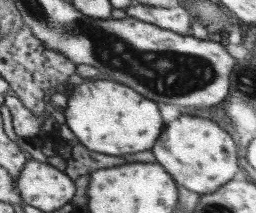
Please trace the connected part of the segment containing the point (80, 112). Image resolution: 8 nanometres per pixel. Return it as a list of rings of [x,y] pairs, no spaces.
[[[72,79],[73,90],[67,90],[67,107],[61,111],[65,117],[67,128],[75,135],[76,140],[83,144],[87,150],[107,154],[109,156],[121,156],[124,154],[135,154],[149,150],[155,144],[155,138],[159,136],[159,124],[163,128],[163,122],[159,122],[159,110],[157,104],[139,96],[137,92],[128,86],[119,84],[109,79]]]

